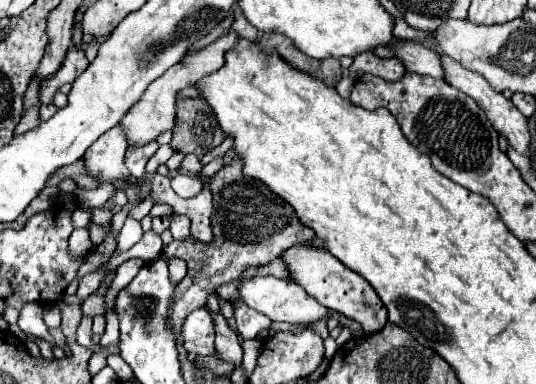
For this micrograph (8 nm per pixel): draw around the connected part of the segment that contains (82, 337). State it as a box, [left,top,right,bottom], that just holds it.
[77,316,103,354]

